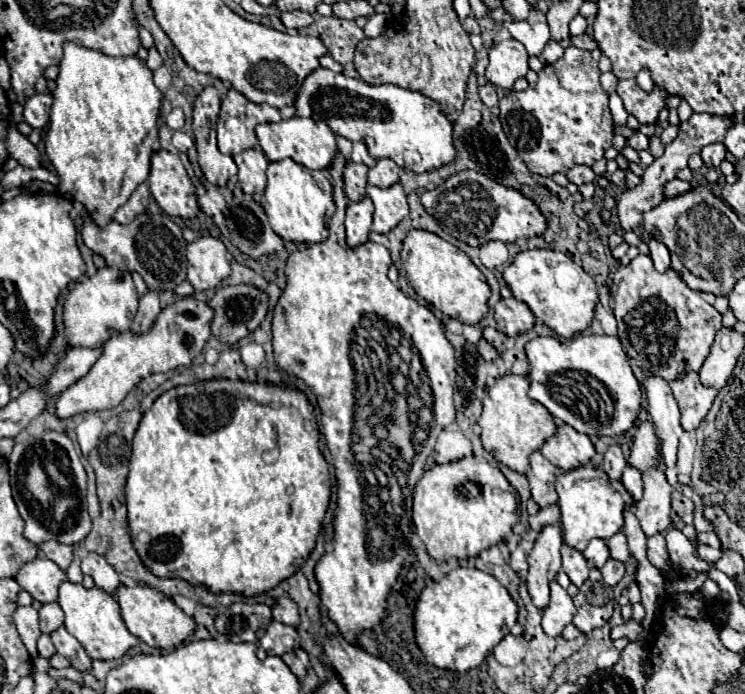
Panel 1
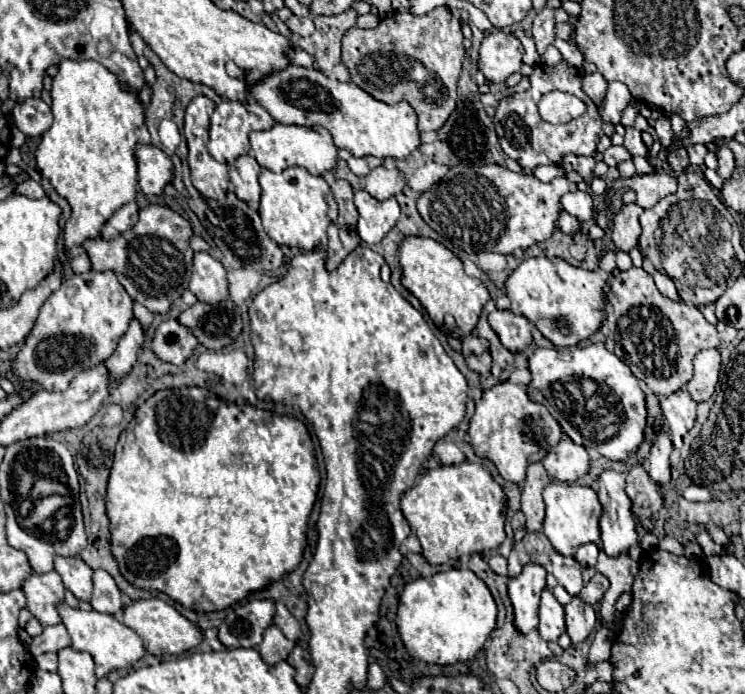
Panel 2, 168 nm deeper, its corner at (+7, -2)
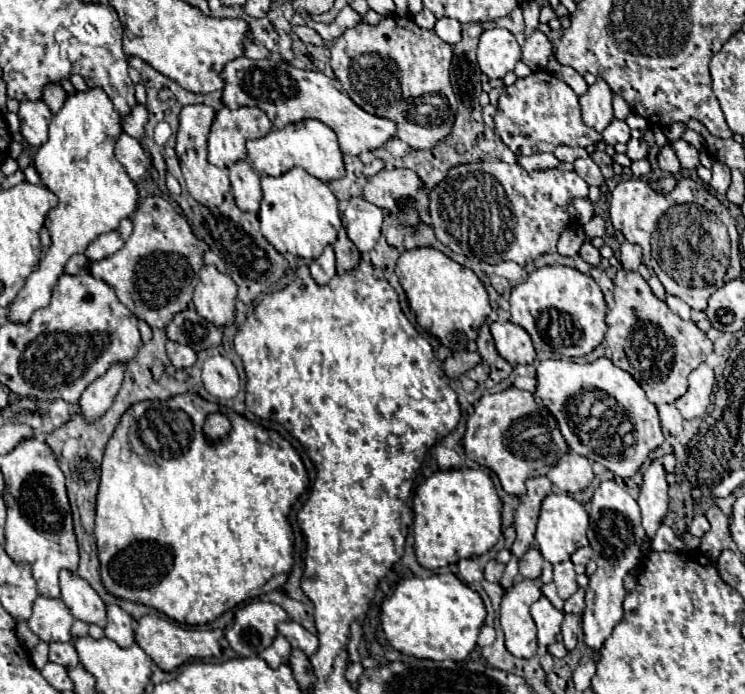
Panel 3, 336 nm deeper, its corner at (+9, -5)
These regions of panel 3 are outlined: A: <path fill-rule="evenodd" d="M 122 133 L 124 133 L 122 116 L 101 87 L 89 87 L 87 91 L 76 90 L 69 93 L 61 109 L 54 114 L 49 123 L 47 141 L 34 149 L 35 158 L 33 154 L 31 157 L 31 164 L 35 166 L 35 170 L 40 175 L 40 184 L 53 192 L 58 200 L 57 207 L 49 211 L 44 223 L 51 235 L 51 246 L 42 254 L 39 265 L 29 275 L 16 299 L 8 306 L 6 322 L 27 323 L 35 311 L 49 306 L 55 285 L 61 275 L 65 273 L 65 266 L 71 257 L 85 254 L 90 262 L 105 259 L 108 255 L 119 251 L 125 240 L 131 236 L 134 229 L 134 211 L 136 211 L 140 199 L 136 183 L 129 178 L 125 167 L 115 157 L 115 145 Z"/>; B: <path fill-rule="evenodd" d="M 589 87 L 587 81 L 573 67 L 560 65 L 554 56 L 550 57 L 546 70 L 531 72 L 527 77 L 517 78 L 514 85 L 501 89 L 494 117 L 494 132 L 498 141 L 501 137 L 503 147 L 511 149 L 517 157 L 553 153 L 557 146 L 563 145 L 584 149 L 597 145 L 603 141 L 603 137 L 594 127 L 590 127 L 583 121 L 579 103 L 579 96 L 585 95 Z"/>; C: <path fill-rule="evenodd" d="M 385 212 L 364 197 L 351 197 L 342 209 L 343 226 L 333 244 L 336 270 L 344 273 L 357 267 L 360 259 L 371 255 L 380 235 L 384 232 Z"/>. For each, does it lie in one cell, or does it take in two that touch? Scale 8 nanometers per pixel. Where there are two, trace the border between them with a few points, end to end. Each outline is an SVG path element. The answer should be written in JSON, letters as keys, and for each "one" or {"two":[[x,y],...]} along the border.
{"A":{"two":[[132,218],[125,217],[112,230],[99,234],[86,247],[84,253]]},"B":{"two":[[546,70],[554,73],[578,96]]},"C":{"two":[[343,224],[346,235],[363,256]]}}

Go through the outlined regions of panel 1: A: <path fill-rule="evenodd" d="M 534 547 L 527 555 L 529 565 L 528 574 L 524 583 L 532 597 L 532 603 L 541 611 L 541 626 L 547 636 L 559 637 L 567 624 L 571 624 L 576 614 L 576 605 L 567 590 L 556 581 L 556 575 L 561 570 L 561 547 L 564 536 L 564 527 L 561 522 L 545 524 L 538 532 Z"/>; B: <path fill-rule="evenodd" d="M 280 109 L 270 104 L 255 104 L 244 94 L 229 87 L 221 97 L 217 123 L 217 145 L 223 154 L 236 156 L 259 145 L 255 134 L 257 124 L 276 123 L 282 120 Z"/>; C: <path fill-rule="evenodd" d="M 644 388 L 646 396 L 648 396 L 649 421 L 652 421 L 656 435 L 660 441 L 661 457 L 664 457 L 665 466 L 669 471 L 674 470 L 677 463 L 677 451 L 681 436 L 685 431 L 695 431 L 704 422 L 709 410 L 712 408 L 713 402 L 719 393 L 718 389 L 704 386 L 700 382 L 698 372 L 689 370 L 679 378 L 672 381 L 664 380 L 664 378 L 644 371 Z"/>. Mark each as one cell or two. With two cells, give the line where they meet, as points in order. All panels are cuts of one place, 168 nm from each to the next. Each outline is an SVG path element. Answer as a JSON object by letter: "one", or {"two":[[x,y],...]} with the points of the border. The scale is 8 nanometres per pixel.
{"A":{"two":[[555,579],[548,585],[548,603],[540,610]]},"B":"one","C":{"two":[[669,381],[668,385],[678,406],[680,413],[679,421],[684,431]]}}

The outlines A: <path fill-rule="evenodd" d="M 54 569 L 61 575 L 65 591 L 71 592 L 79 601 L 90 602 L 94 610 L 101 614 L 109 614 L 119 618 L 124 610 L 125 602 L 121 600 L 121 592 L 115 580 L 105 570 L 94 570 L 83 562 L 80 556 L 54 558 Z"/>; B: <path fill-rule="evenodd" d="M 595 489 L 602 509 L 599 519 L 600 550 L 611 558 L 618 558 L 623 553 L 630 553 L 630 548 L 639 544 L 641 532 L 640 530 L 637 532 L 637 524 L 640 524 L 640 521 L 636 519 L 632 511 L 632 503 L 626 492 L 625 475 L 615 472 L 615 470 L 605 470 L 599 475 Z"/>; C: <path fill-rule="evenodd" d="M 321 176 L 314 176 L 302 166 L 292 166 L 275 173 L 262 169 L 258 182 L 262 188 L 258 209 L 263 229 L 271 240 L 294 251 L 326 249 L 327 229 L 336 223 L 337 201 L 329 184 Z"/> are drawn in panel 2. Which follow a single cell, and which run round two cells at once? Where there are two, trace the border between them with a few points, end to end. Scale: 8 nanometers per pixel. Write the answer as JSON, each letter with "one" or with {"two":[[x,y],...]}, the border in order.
{"A":{"two":[[93,571],[92,586],[90,601]]},"B":"one","C":"one"}

